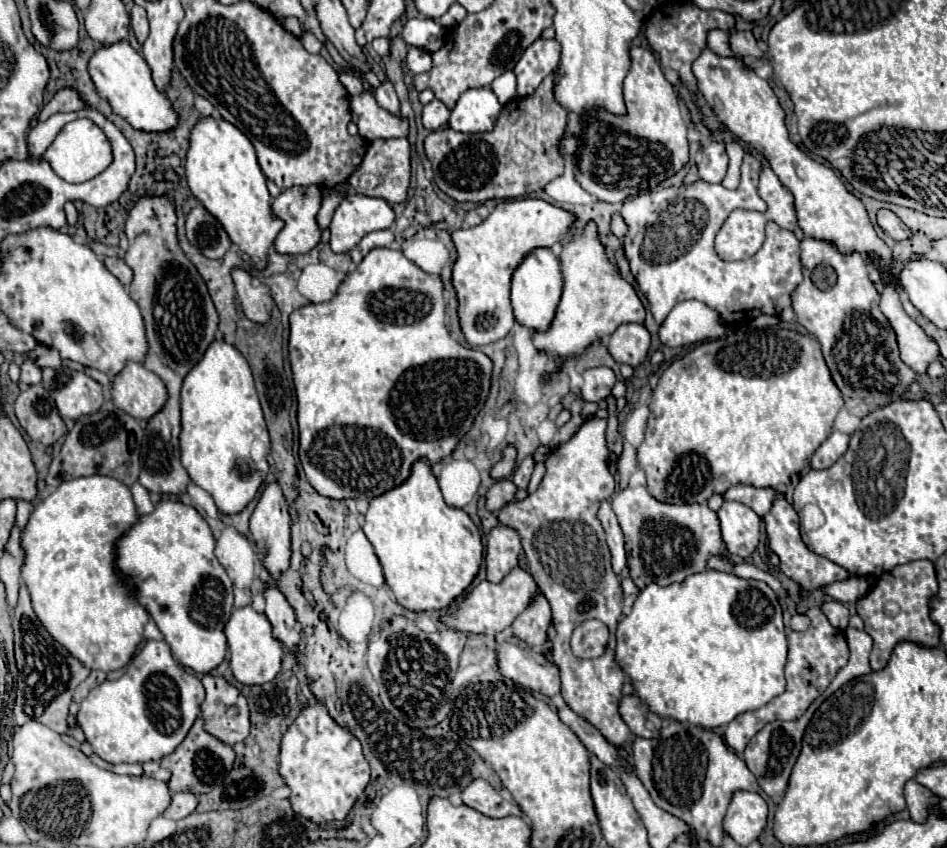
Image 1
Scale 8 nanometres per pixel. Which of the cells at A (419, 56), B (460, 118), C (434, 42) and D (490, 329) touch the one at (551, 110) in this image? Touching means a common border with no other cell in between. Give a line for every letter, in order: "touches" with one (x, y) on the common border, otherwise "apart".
A: apart
B: touches (477, 132)
C: apart
D: touches (514, 198)

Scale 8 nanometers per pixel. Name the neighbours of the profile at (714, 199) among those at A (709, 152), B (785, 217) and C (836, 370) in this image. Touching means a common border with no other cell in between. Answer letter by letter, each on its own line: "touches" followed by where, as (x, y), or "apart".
A: touches (709, 182)
B: touches (757, 188)
C: touches (802, 273)

